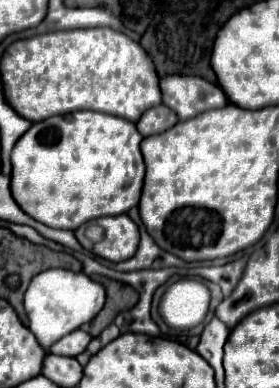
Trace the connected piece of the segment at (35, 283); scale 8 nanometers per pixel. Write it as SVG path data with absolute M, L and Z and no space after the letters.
M51 268L37 274L25 292L25 312L29 318L29 330L35 334L43 350L49 350L55 340L77 330L85 322L91 322L105 304L105 290L99 282L93 282L83 272L71 272L63 268Z

